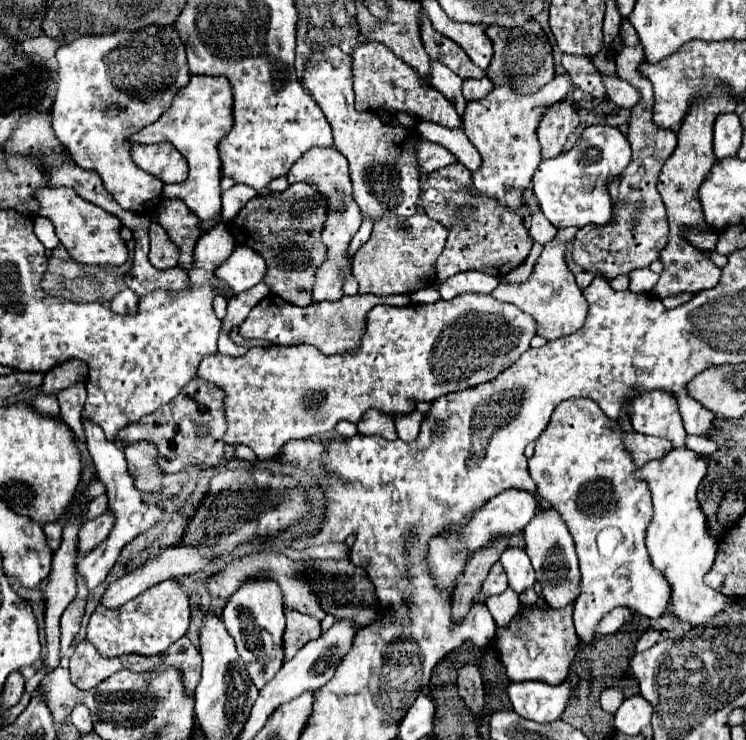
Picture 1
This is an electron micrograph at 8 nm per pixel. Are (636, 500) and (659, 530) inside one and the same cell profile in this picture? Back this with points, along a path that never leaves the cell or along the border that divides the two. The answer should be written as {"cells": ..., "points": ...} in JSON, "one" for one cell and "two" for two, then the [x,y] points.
{"cells":"two","points":[[640,467],[637,476],[640,476],[649,483],[654,510],[653,521],[647,530],[646,545],[649,549],[653,566],[660,570]]}

